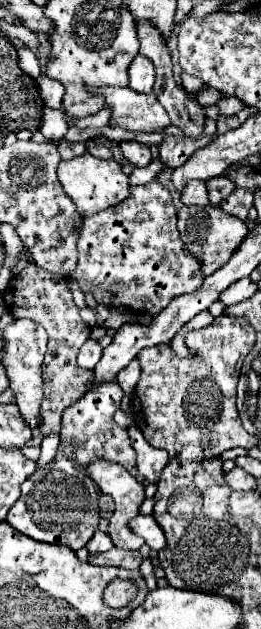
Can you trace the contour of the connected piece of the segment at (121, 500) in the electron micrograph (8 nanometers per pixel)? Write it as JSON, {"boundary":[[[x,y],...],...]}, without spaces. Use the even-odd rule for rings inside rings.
{"boundary":[[[91,461],[87,465],[87,469],[89,469],[89,477],[95,481],[95,485],[99,485],[101,493],[109,493],[115,501],[115,513],[113,513],[113,517],[109,521],[109,529],[107,529],[109,537],[113,539],[113,545],[121,547],[121,549],[131,549],[131,551],[135,549],[137,551],[145,541],[141,541],[141,537],[133,535],[131,529],[127,527],[127,523],[139,515],[139,505],[145,499],[143,485],[123,465],[117,465],[115,461]]]}

